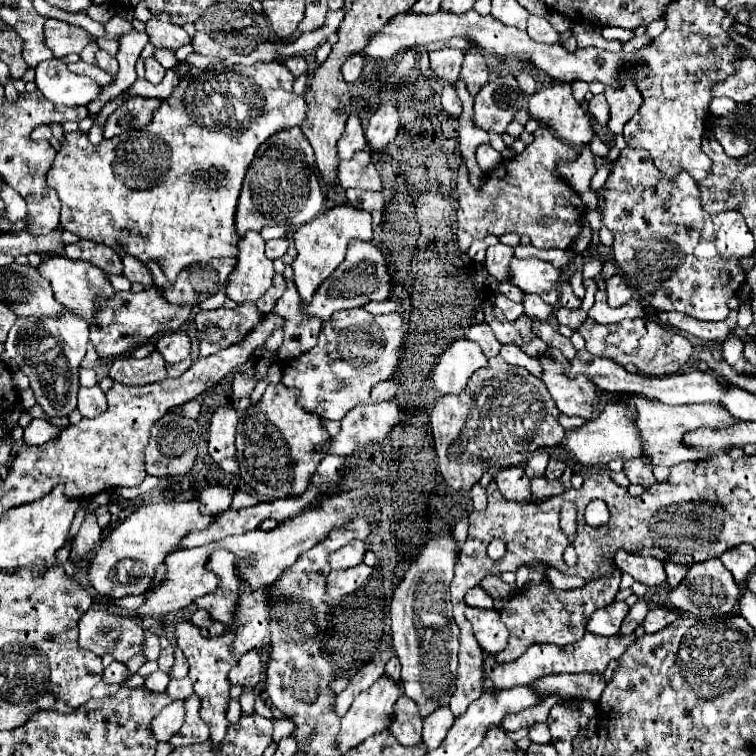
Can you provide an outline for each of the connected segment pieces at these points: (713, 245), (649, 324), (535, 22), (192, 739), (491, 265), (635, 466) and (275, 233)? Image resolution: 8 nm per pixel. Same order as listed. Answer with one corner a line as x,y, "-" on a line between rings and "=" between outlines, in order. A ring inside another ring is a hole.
626,148
614,164
612,174
604,184
604,224
614,236
612,252
618,268
638,290
640,298
656,310
680,310
698,320
724,320
730,314
728,300
736,296
744,272
740,270
738,260
754,252
754,238
746,228
744,216
740,212
722,212
708,214
702,210
698,184
682,172
674,182
662,176
650,154
644,150
=
644,318
624,319
617,324
598,324
594,320
586,320
578,332
586,340
586,350
592,356
604,356
616,360
618,364
632,363
644,376
670,376
678,372
688,358
692,356
692,344
682,336
676,328
666,328
654,320
-
656,336
656,346
654,346
=
528,16
526,32
534,42
542,42
542,44
558,42
558,32
550,26
550,22
544,16
=
190,694
190,696
184,700
184,704
186,704
184,726
182,726
182,730
180,730
178,734
174,734
174,736
170,738
170,744
172,744
174,748
188,746
188,744
200,744
200,742
204,742
204,740
210,736
206,724
202,724
202,718
198,716
198,712
200,712
200,700
198,700
198,696
=
506,244
488,246
488,250
486,250
486,268
488,268
488,272
500,282
508,280
508,264
510,264
512,256
514,256
512,246
506,246
=
636,458
636,460
626,462
622,472
628,476
628,480
632,484
644,484
648,488
648,486
652,486
656,482
656,478
652,476
650,464
646,464
646,458
=
278,224
278,226
266,226
266,228
262,228
260,234
262,234
264,240
272,240
272,238
284,238
286,232
288,232
288,228
282,226
282,224

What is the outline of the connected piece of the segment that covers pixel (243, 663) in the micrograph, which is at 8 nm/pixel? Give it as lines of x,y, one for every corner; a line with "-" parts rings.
260,648
244,654
238,664
230,670
230,682
238,686
254,688
260,682
260,674
264,674
264,652

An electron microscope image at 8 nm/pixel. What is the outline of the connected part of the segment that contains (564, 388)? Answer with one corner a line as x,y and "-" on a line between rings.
558,352
558,358
550,358
550,364
540,358
544,364
542,382
550,390
550,394
556,400
556,406
562,414
568,416
582,416
586,420
592,418
592,404
596,402
596,388
586,380
584,376
568,378
564,376
564,368
568,366
568,360
562,352

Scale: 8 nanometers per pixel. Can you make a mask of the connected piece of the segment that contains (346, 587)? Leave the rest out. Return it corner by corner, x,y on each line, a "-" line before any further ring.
358,564
348,570
332,570
328,574
328,590
326,590
326,604
333,607
348,594
356,592
372,574
372,568
366,564

